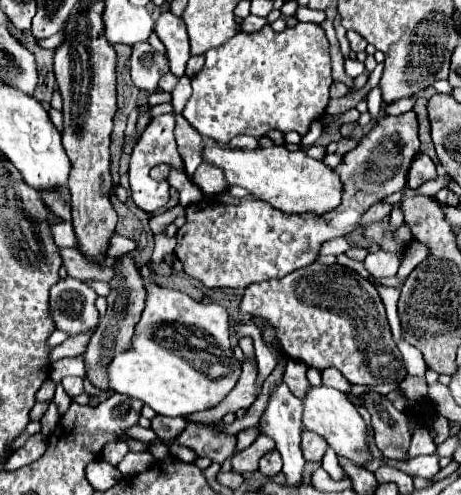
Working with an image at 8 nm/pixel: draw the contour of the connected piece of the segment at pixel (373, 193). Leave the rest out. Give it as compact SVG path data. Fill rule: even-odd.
M410 110L400 116L384 116L380 118L374 128L360 140L360 144L344 154L342 162L334 168L340 174L340 180L344 184L342 202L336 210L330 210L328 214L316 216L316 214L288 214L282 210L272 208L268 202L246 198L238 206L224 204L220 200L200 200L196 204L186 206L186 224L176 234L176 250L174 254L184 264L184 272L196 280L200 280L208 288L246 288L254 282L264 282L272 278L284 278L292 270L310 266L316 262L320 248L326 240L332 240L336 236L348 236L352 234L362 220L362 214L376 202L384 200L386 196L394 192L402 192L406 186L406 172L410 168L412 158L418 154L418 122L416 114Z

